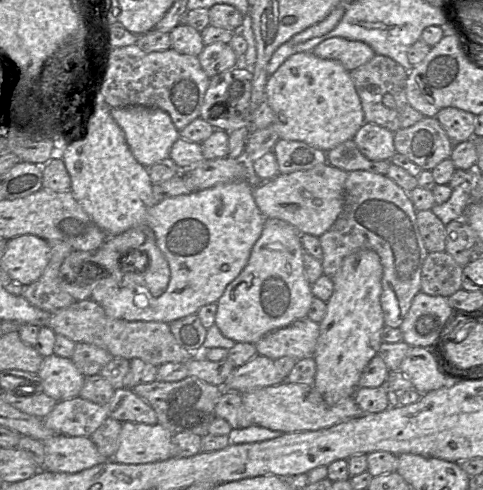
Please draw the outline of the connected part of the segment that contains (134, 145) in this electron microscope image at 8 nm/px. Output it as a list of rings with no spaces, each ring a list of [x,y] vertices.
[[[144,106],[112,108],[111,115],[124,132],[135,159],[145,167],[169,158],[172,145],[180,138],[170,115],[161,109]]]

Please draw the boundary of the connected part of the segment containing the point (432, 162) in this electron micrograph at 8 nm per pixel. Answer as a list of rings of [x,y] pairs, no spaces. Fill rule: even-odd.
[[[424,117],[408,128],[401,128],[394,133],[396,152],[406,156],[423,170],[432,170],[445,159],[451,159],[454,143],[449,138],[436,117]]]

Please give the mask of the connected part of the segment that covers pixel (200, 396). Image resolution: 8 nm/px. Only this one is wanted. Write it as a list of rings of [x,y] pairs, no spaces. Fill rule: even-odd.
[[[191,376],[175,382],[154,380],[153,382],[139,384],[132,390],[153,408],[157,416],[157,423],[172,434],[188,432],[201,437],[208,434],[208,427],[216,418],[215,405],[224,391],[222,387]]]

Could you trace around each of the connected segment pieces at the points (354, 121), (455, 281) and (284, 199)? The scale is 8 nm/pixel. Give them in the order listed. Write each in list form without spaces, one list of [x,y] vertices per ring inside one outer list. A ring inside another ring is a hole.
[[[313,52],[292,55],[269,76],[266,101],[275,113],[272,126],[280,139],[302,141],[324,152],[354,139],[365,123],[350,71],[340,62],[319,58]]]
[[[446,251],[429,252],[422,268],[421,292],[450,297],[462,289],[463,268]]]
[[[329,163],[309,170],[279,174],[253,188],[255,202],[266,218],[277,218],[293,225],[300,233],[316,237],[326,233],[344,207],[344,184],[348,172]]]

